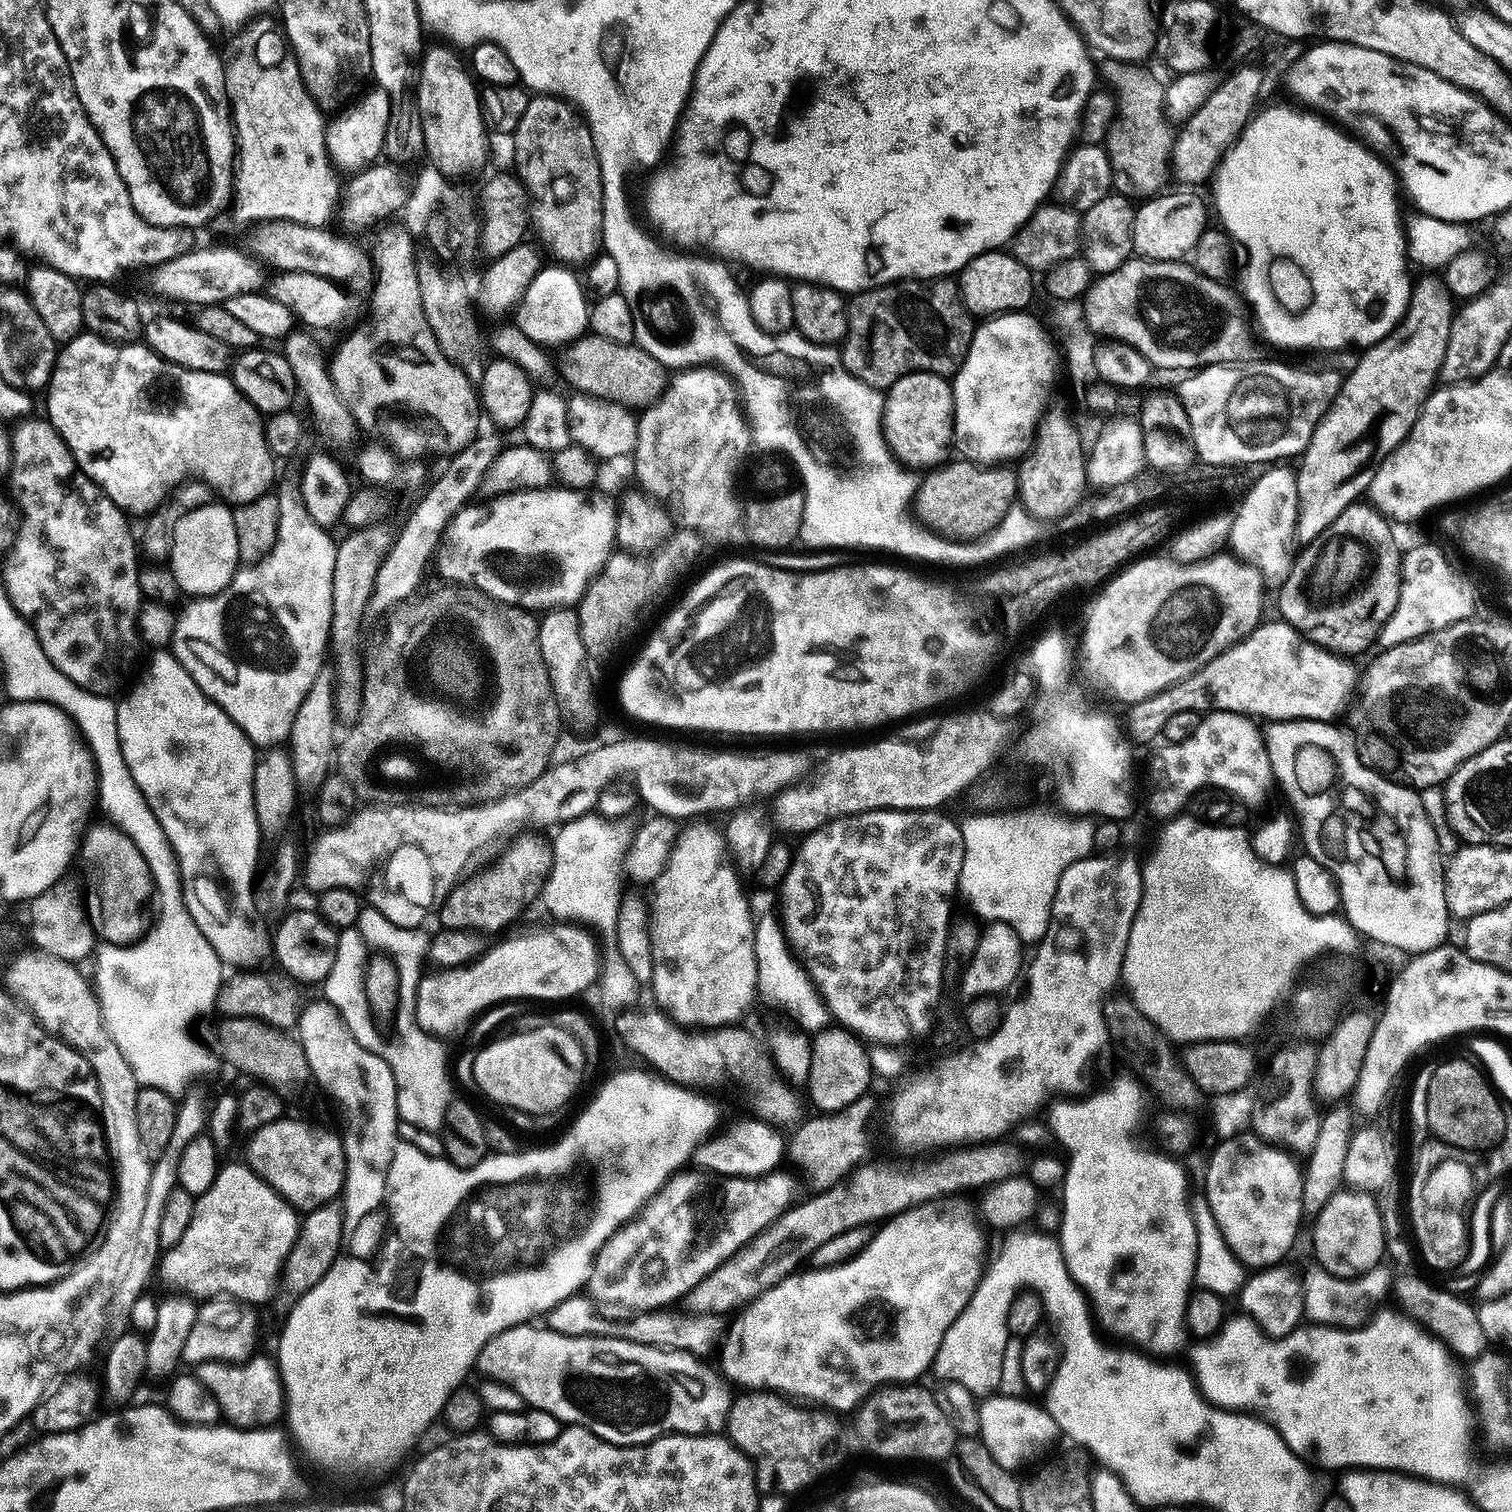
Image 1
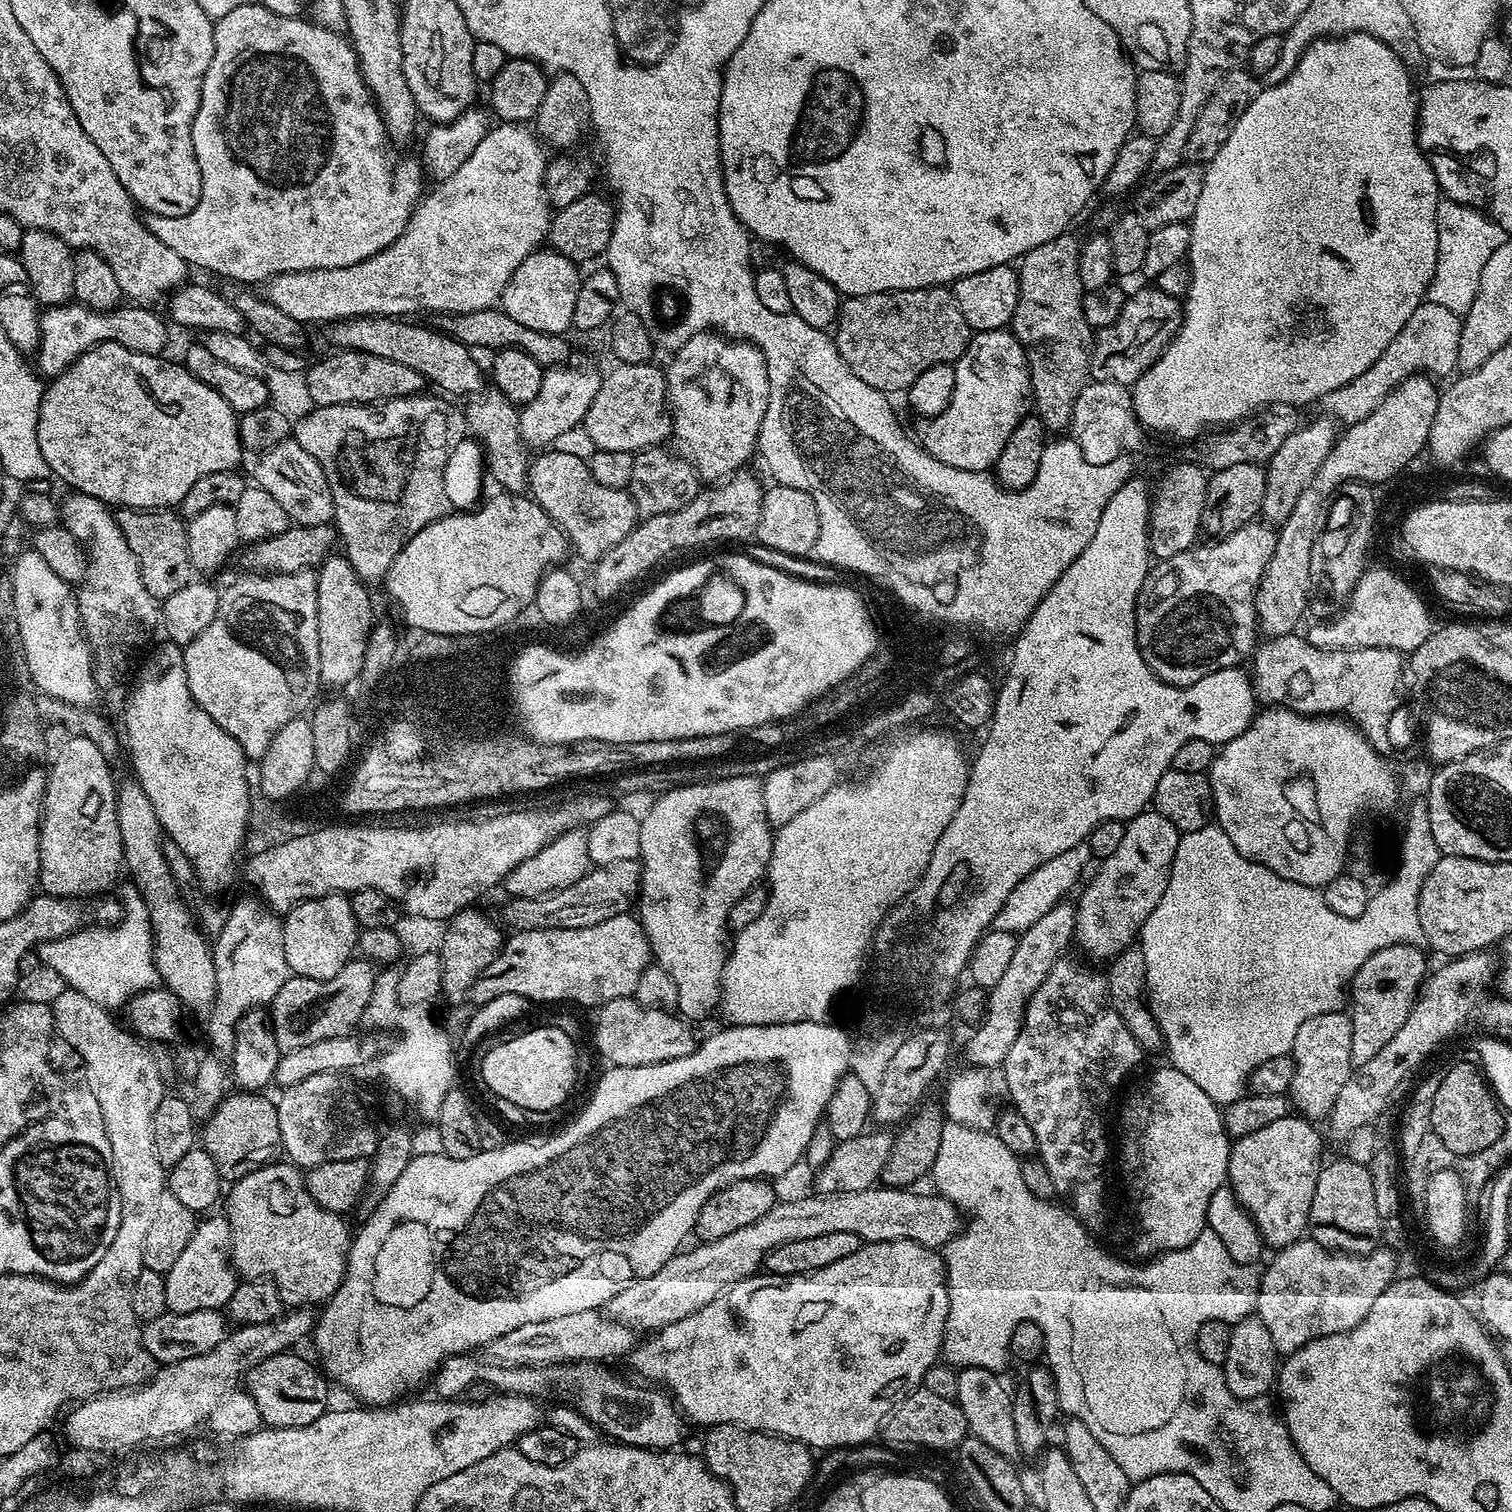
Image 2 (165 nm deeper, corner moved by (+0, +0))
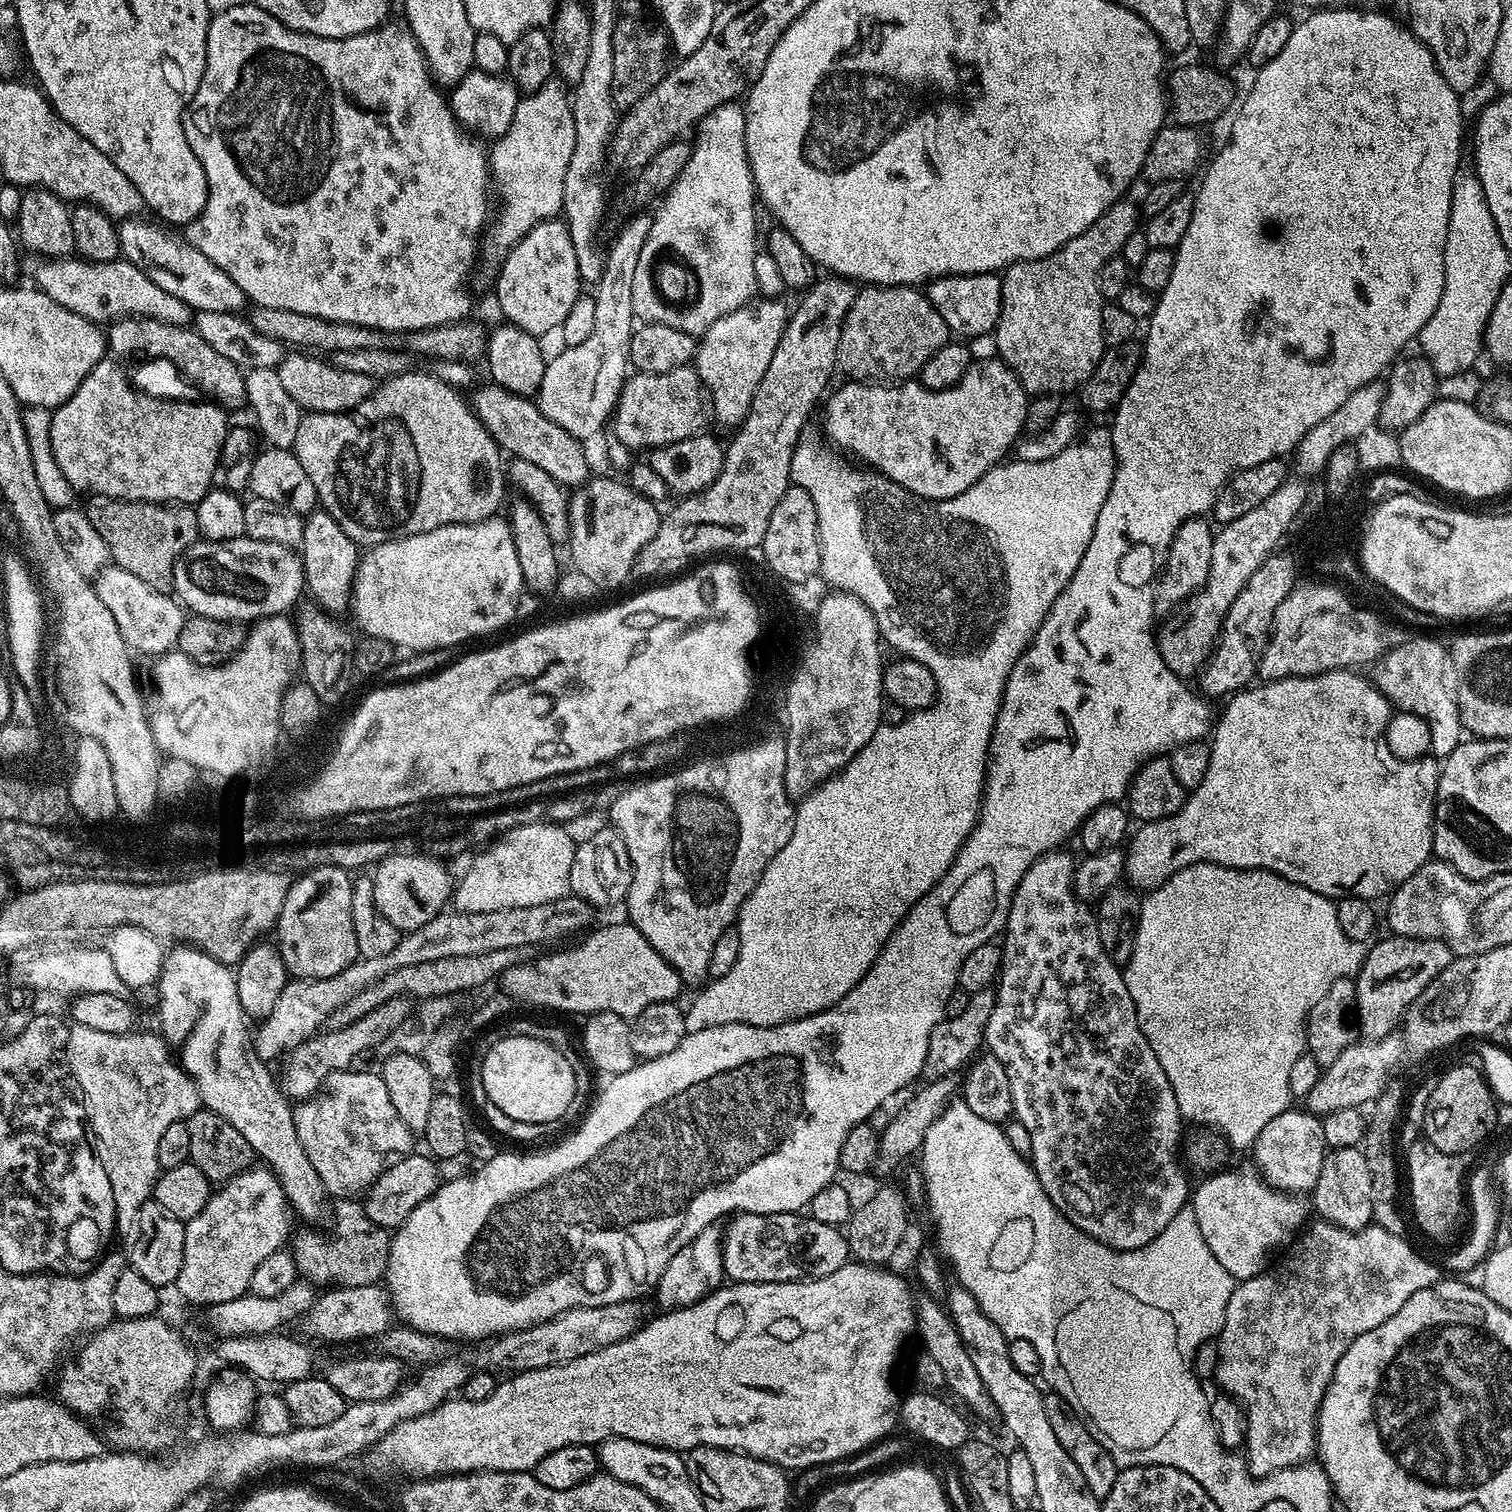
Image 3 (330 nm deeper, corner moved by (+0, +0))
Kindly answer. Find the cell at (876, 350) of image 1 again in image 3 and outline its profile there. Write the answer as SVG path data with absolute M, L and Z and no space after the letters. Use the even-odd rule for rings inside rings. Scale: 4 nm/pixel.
M864 286L857 291L854 302L844 319L840 339L839 367L844 368L845 377L856 382L904 382L915 377L930 362L932 355L943 344L949 343L950 333L942 314L934 310L927 295L916 286Z

